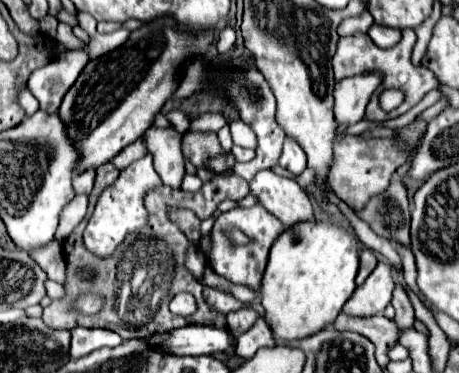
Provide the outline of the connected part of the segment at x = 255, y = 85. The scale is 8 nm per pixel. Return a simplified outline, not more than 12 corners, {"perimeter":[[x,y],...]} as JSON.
{"perimeter":[[180,66],[176,102],[226,96],[258,138],[260,168],[278,166],[286,134],[270,84],[254,68]]}

